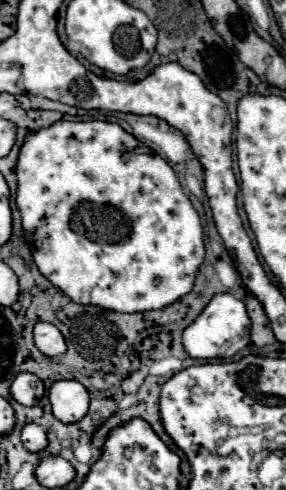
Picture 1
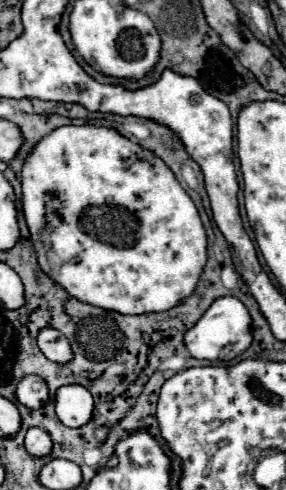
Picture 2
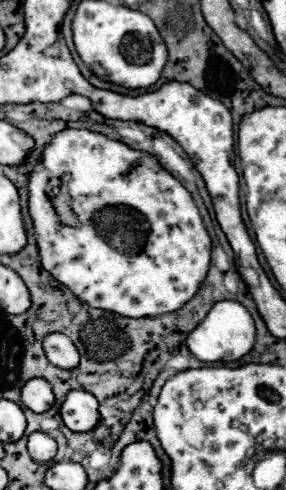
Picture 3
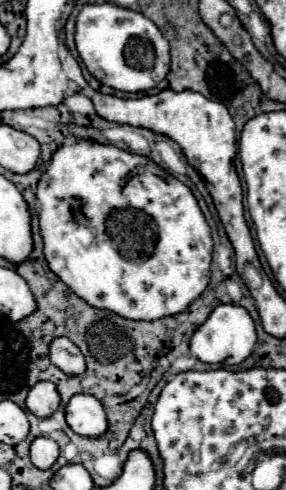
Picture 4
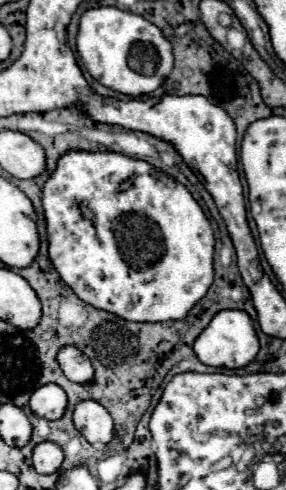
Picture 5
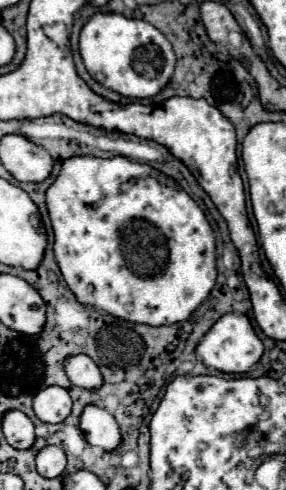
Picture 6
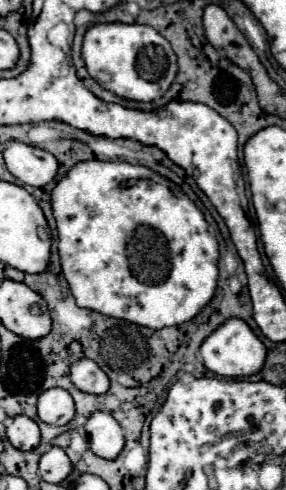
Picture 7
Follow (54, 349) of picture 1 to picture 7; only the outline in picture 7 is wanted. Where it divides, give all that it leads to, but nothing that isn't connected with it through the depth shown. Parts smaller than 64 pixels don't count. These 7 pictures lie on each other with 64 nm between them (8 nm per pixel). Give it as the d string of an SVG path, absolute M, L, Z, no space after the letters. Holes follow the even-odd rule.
M80 360L72 364L70 378L74 386L86 394L106 394L110 388L110 378L100 370L100 366L92 360Z

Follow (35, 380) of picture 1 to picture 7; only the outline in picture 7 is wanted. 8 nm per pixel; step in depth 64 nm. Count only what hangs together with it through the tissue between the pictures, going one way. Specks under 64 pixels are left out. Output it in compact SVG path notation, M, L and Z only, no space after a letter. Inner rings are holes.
M50 388L40 394L38 398L38 416L46 424L64 426L76 414L72 396L62 388Z

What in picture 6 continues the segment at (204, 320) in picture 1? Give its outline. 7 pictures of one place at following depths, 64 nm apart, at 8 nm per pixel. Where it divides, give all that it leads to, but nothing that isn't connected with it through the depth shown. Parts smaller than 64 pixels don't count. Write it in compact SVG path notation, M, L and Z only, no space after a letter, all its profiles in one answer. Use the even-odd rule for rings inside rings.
M228 314L228 316L222 316L210 328L210 332L198 344L196 352L198 352L198 356L202 358L202 362L208 368L214 368L214 370L224 372L224 374L244 374L260 360L260 356L264 352L264 344L256 336L248 316L244 316L244 314Z

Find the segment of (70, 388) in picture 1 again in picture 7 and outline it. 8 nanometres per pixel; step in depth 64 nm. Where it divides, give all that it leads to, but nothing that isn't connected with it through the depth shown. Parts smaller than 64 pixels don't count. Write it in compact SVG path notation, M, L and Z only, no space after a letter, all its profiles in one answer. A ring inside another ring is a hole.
M94 412L86 422L90 450L106 460L116 460L124 448L124 434L120 424L108 412Z

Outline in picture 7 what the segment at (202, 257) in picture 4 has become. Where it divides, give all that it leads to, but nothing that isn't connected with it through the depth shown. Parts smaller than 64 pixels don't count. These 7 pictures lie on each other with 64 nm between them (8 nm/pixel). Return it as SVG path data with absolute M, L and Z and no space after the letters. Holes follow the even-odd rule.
M120 160L80 162L54 188L52 210L60 236L62 272L78 306L160 330L192 320L212 300L218 284L218 242L208 234L208 224L194 202L184 192L176 194L170 180L150 168Z

